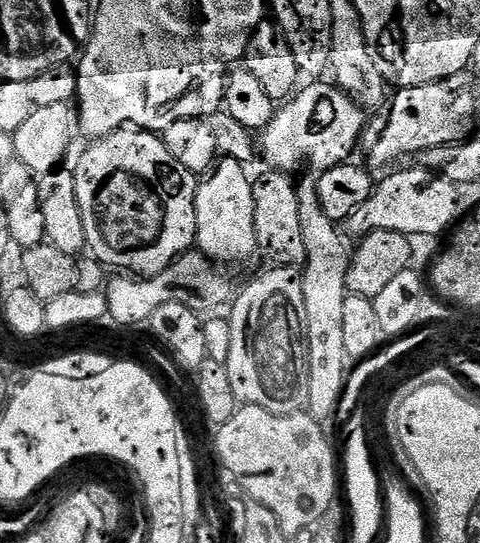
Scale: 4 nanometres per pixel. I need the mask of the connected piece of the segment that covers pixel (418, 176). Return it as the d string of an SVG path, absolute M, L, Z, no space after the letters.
M420 166L412 167L405 168L402 172L390 171L390 176L382 184L380 181L374 187L371 198L367 198L367 202L363 202L359 210L349 215L343 228L350 237L353 235L354 238L360 238L369 235L370 232L402 232L410 238L437 236L458 219L458 185Z

